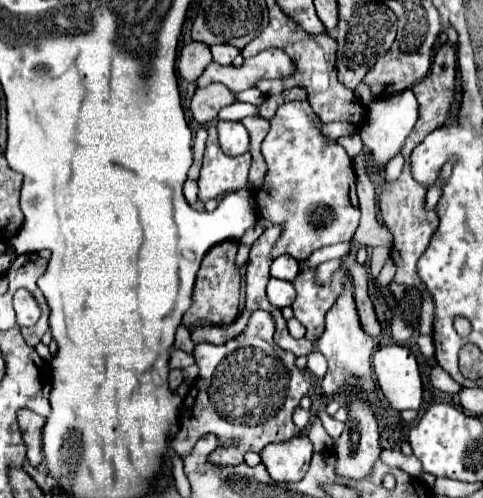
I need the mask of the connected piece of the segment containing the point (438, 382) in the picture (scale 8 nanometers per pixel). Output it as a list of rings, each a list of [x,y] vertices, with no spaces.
[[[438,365],[438,367],[434,367],[432,369],[432,373],[430,373],[430,379],[432,379],[432,385],[436,387],[436,389],[440,389],[440,391],[444,391],[444,393],[458,393],[462,387]]]

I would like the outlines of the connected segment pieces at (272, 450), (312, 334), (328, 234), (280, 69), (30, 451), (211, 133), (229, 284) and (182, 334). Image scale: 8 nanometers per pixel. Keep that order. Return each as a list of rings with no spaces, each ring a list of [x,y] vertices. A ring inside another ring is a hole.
[[[306,435],[292,437],[284,443],[270,443],[260,453],[274,481],[300,481],[312,459],[312,443]]]
[[[300,261],[300,275],[294,279],[294,287],[298,293],[294,301],[294,317],[306,327],[306,339],[314,341],[324,329],[328,309],[342,293],[344,269],[338,269],[328,285],[318,285],[314,269],[308,269],[306,261]]]
[[[290,101],[278,107],[276,115],[270,119],[270,133],[262,143],[262,155],[268,163],[268,175],[254,197],[260,215],[266,219],[266,227],[274,223],[284,223],[284,233],[272,249],[272,257],[292,255],[296,259],[308,259],[312,251],[352,239],[360,223],[360,207],[356,197],[356,173],[352,159],[346,149],[332,139],[326,139],[318,127],[320,119],[312,113],[308,101]]]
[[[266,49],[256,57],[244,61],[242,67],[234,65],[218,65],[210,63],[206,71],[198,79],[198,87],[206,87],[210,83],[224,83],[232,93],[240,93],[244,89],[254,87],[260,79],[280,79],[294,73],[294,65],[290,57],[280,49]]]
[[[20,409],[18,411],[18,425],[22,431],[22,439],[26,445],[26,457],[32,467],[42,465],[42,425],[44,417],[36,415],[30,409]]]
[[[208,125],[208,145],[204,153],[204,165],[200,171],[200,201],[218,199],[230,191],[238,191],[248,187],[248,169],[252,157],[250,153],[242,153],[238,157],[230,157],[220,149],[216,125]]]
[[[222,241],[214,245],[202,261],[202,267],[196,277],[192,307],[186,311],[182,323],[192,327],[200,321],[208,321],[214,325],[230,325],[238,317],[238,299],[240,299],[240,267],[236,265],[238,241]]]
[[[180,325],[180,329],[178,329],[178,333],[176,333],[176,349],[182,349],[182,351],[186,351],[186,353],[192,353],[194,351],[194,341],[192,341],[192,337],[190,337],[190,331],[184,327],[184,325]]]

